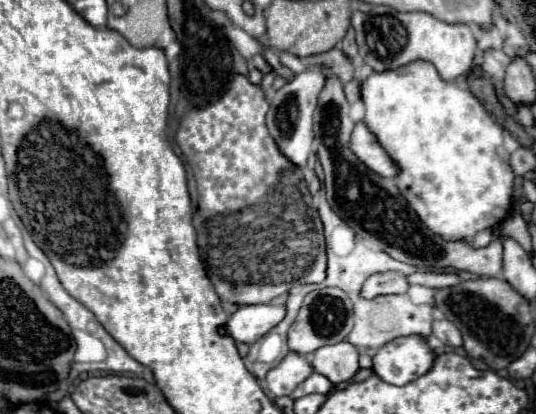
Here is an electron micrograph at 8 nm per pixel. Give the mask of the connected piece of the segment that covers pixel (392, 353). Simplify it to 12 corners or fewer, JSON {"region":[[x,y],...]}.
{"region":[[404,336],[374,354],[372,372],[404,386],[426,374],[434,350]]}

